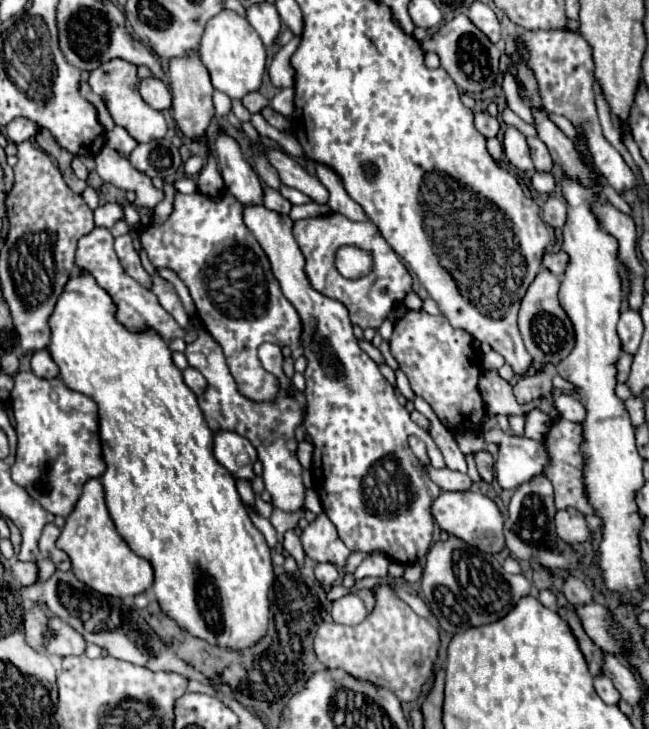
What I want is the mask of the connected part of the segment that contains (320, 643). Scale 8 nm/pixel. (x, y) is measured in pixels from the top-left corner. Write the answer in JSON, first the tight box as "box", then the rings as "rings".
{"box":[315,583,439,701],"rings":[[[387,583],[375,591],[375,609],[363,623],[355,627],[321,623],[315,633],[315,653],[327,669],[343,669],[355,679],[391,689],[399,701],[415,701],[421,695],[423,685],[433,677],[439,647],[439,631],[401,601]]]}

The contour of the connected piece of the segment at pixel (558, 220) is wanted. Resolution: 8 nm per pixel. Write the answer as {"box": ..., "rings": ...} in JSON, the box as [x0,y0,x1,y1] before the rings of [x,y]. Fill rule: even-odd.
{"box":[543,197,567,227],"rings":[[[549,197],[543,205],[543,221],[551,227],[563,227],[565,225],[565,217],[567,217],[567,205],[565,201],[557,199],[557,197]]]}

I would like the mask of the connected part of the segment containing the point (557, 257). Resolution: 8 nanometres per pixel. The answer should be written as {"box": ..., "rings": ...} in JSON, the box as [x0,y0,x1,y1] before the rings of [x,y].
{"box":[543,251,567,277],"rings":[[[559,251],[559,253],[545,253],[543,255],[543,267],[549,269],[551,273],[555,273],[557,277],[563,275],[565,265],[567,265],[567,255],[563,251]]]}

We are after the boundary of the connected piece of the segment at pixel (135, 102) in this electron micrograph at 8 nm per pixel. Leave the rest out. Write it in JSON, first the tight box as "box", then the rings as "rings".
{"box":[89,59,167,143],"rings":[[[111,59],[97,69],[89,73],[89,85],[93,93],[101,95],[115,125],[125,127],[139,143],[149,143],[153,139],[161,139],[167,133],[167,123],[161,111],[151,109],[139,95],[139,79],[137,79],[137,67],[123,59]]]}

